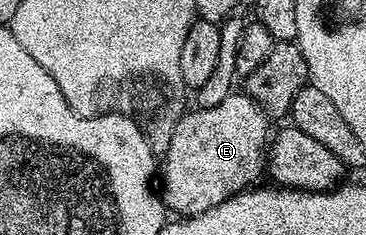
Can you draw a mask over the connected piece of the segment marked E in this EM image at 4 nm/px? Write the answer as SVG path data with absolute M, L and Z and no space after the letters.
M232 92L221 100L221 104L213 104L213 108L188 109L172 126L171 142L161 158L164 207L175 216L204 214L209 212L209 208L217 208L217 204L254 187L258 183L255 181L265 174L265 155L269 145L267 125L269 119L266 112L246 92Z

